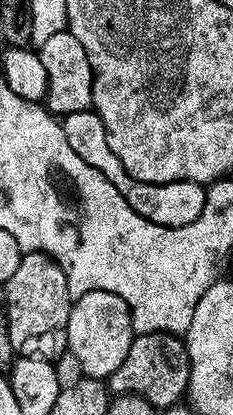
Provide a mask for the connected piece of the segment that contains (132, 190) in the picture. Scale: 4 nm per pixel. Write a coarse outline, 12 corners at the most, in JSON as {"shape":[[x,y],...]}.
{"shape":[[94,111],[63,118],[78,159],[161,228],[202,219],[208,189],[135,181]]}

